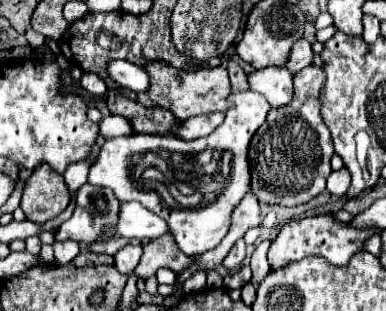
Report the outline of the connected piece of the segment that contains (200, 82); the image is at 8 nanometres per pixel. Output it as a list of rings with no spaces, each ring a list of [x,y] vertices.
[[[150,60],[142,68],[146,70],[150,80],[150,88],[146,90],[150,102],[156,108],[172,112],[178,120],[188,120],[192,116],[200,116],[206,112],[224,112],[226,108],[230,108],[226,100],[226,96],[230,94],[230,82],[224,66],[200,68],[200,70],[178,70],[164,60]]]

